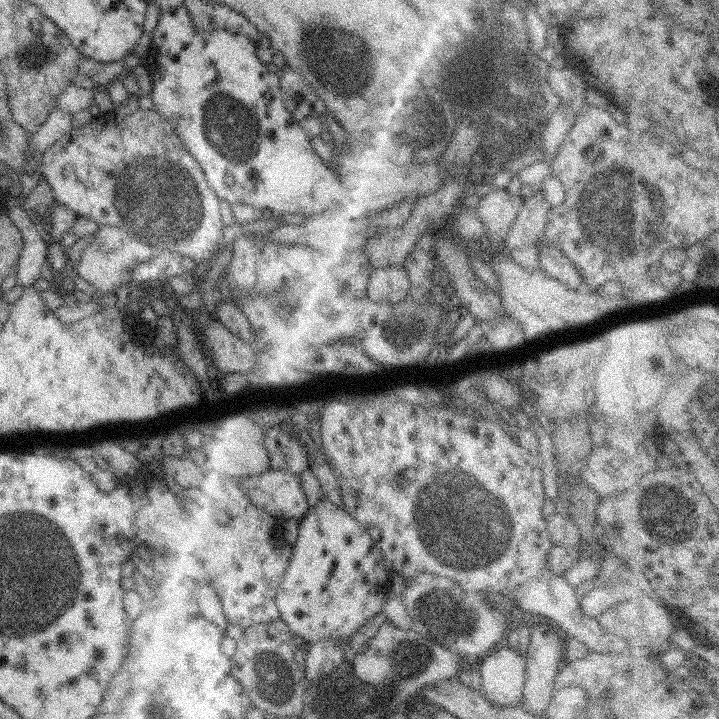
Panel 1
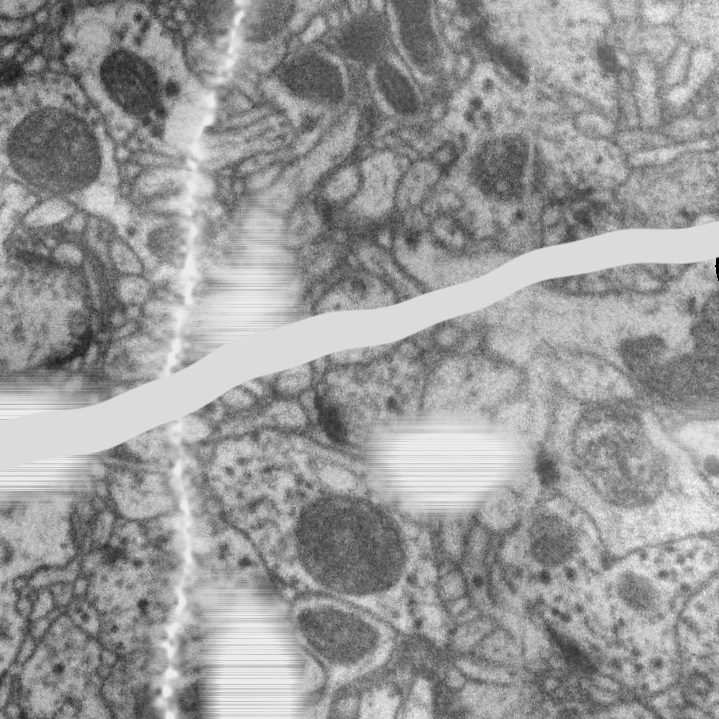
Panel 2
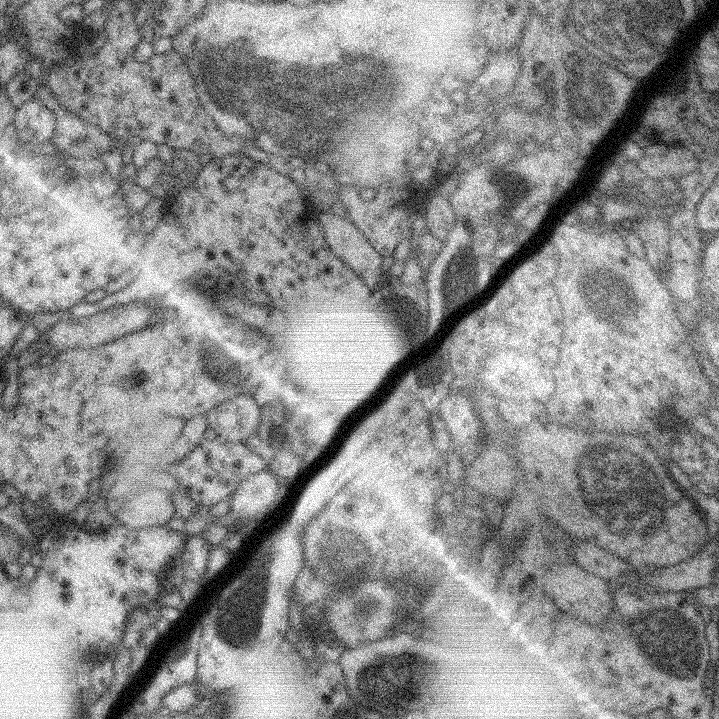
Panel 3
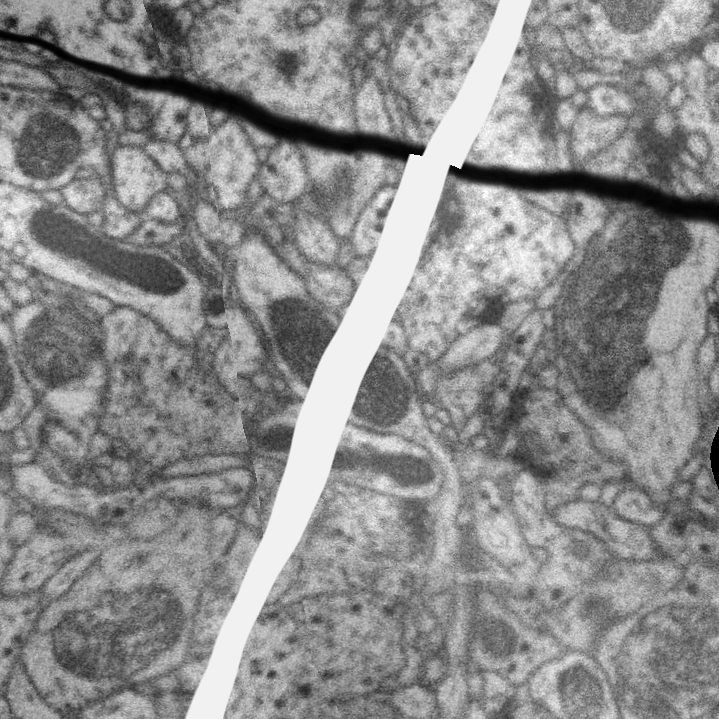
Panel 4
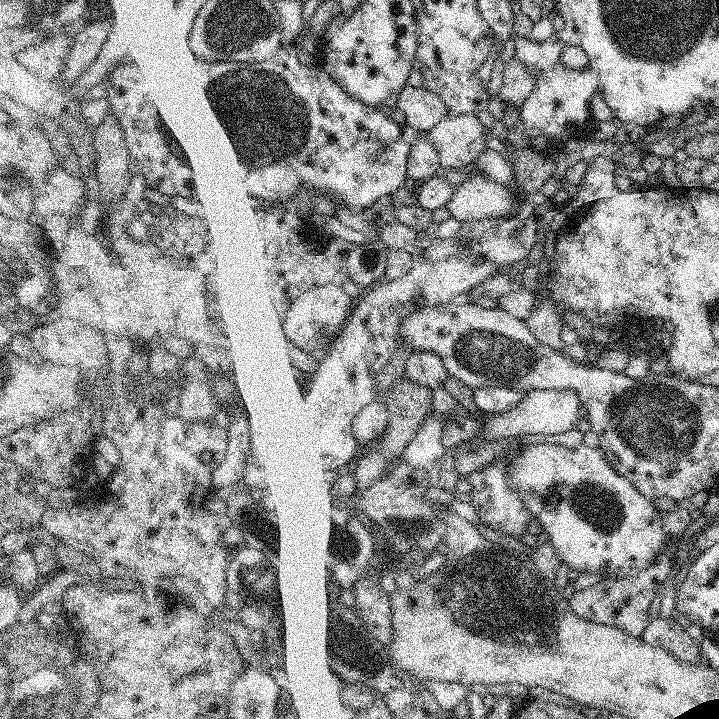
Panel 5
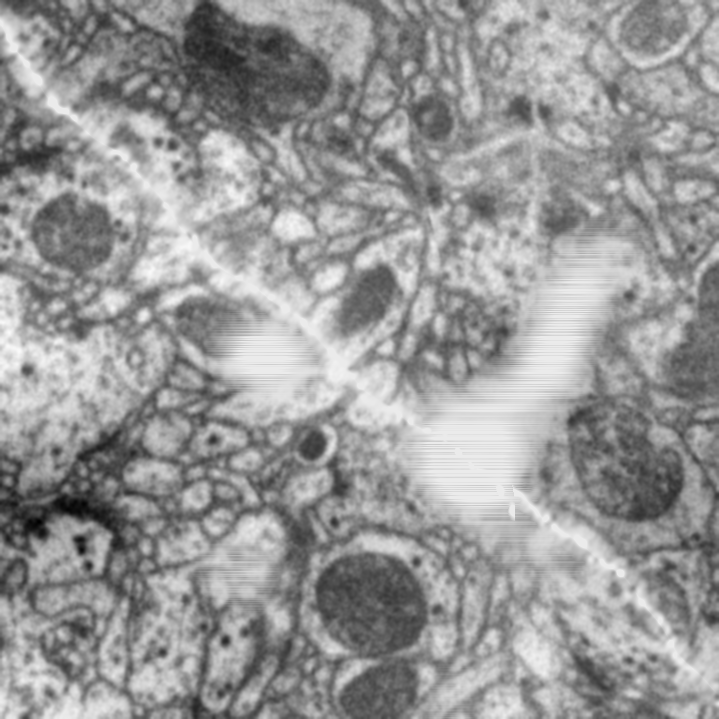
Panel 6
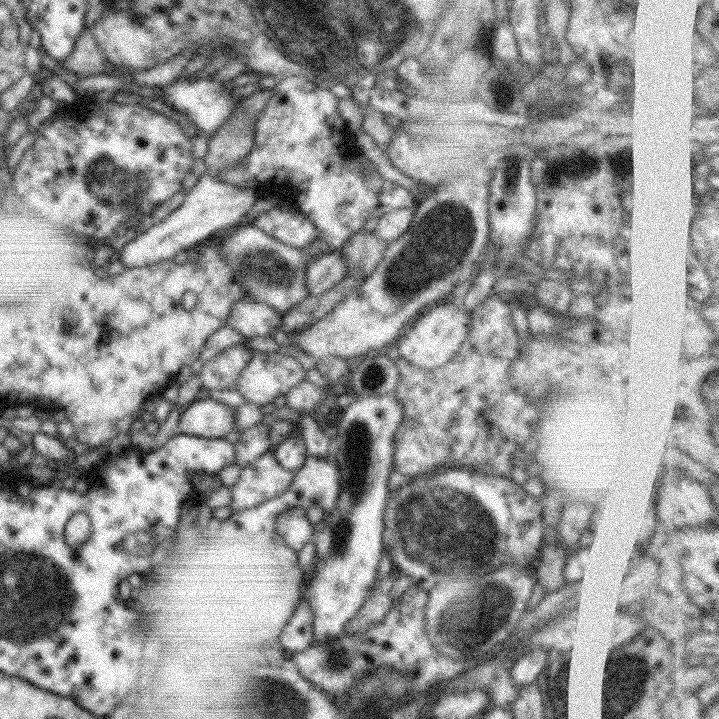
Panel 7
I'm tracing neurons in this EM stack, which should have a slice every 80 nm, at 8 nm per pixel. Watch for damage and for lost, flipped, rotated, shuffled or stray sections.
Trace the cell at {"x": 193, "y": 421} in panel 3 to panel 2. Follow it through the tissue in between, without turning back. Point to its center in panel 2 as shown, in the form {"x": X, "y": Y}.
{"x": 137, "y": 357}

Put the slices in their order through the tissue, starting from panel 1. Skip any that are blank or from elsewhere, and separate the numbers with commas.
1, 2, 5, 6, 7, 4, 3

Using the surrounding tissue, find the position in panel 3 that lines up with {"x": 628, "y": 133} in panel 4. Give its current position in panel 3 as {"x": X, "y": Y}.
{"x": 60, "y": 89}

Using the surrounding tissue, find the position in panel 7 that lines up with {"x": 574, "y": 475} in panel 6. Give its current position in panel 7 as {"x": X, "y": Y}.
{"x": 706, "y": 435}

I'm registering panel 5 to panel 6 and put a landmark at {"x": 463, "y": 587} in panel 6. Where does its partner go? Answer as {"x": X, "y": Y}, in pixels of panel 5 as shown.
{"x": 129, "y": 159}

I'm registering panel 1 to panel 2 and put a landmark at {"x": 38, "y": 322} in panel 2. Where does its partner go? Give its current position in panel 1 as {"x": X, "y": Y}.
{"x": 151, "y": 392}

